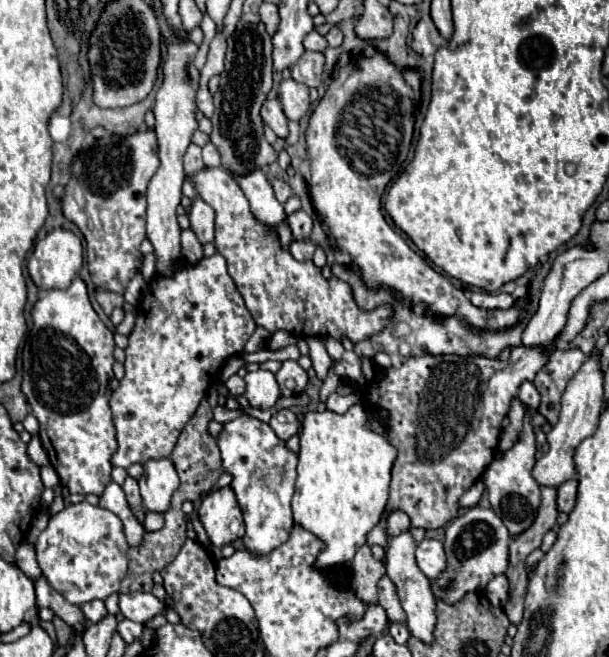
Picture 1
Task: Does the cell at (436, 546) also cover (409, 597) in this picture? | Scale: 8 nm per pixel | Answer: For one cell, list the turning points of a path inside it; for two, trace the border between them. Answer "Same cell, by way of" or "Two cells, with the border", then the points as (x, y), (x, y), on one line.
Two cells, with the border (417, 545), (415, 548), (416, 563), (418, 564), (420, 571), (424, 573), (424, 575), (426, 575), (426, 577), (428, 577), (429, 580), (431, 580)

